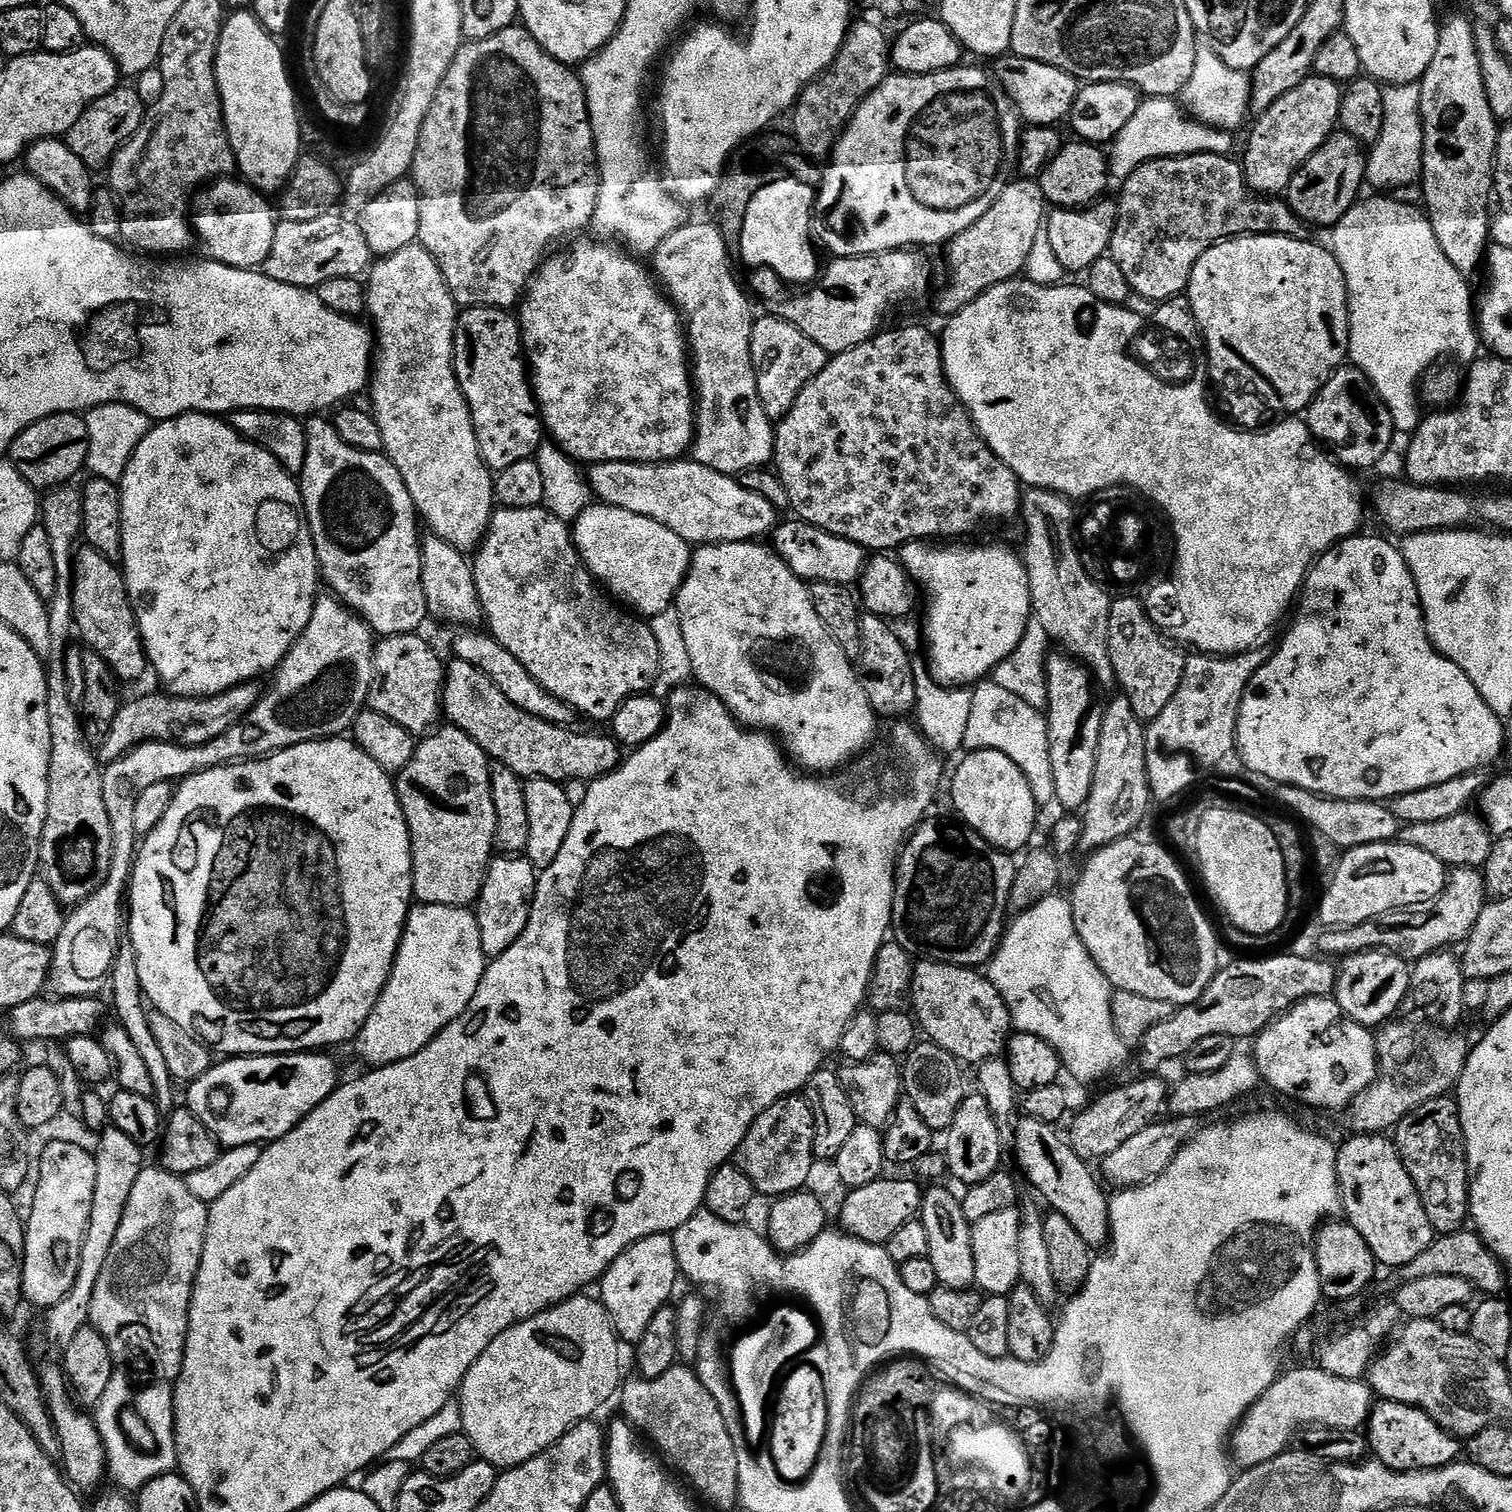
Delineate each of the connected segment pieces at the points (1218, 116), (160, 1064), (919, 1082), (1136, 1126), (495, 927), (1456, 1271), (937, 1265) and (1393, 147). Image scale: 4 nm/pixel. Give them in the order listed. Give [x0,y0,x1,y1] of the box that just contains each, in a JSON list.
[[1178,46,1252,134],[110,934,178,1117],[902,1042,970,1133],[1070,1074,1170,1162],[474,855,537,957],[1398,1230,1506,1298],[918,1186,975,1290],[1365,84,1424,188]]

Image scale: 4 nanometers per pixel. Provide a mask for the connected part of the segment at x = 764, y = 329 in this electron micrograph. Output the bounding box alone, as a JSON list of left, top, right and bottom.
[750,314,830,422]

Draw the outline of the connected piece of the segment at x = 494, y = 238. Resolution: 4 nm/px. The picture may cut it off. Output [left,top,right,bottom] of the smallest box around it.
[410,26,600,309]

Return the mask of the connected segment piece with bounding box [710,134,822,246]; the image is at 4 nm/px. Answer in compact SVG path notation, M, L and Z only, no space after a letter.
M761 134L745 143L732 153L727 168L724 170L724 177L718 182L710 201L712 207L711 219L714 221L716 229L722 234L722 238L730 246L739 245L740 235L743 230L743 223L746 222L746 212L750 207L751 199L763 187L770 186L771 183L778 182L780 179L797 179L798 182L809 184L810 187L819 189L822 168L817 161L805 156L804 151L796 145L795 139L791 135L768 136L772 134Z

